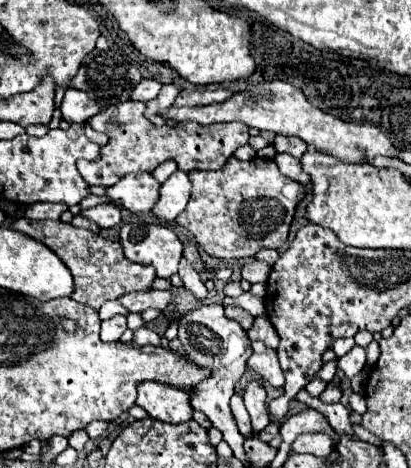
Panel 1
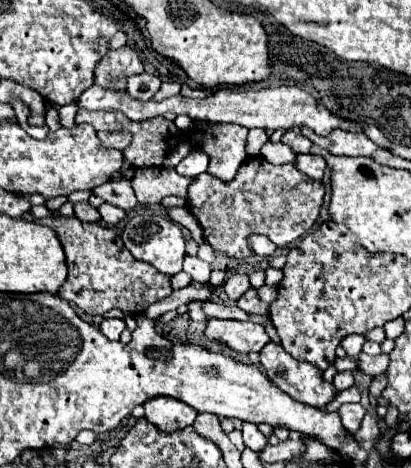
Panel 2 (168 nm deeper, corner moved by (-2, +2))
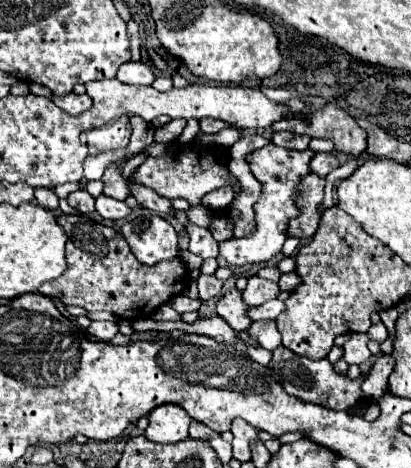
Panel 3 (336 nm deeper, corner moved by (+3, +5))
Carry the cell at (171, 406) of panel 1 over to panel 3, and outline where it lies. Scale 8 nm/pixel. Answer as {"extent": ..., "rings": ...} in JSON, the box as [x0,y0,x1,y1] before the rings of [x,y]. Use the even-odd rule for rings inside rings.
{"extent":[144,405,192,445],"rings":[[[160,405],[148,415],[148,419],[150,425],[144,435],[154,443],[164,443],[164,445],[186,439],[188,425],[192,421],[188,413],[184,413],[184,409],[180,409],[178,405]]]}

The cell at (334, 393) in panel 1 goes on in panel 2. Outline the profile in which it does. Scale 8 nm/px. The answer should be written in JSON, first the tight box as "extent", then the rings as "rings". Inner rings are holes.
{"extent":[333,372,353,390],"rings":[[[341,372],[341,374],[335,374],[333,378],[333,386],[337,390],[347,390],[353,386],[353,374],[351,372]]]}

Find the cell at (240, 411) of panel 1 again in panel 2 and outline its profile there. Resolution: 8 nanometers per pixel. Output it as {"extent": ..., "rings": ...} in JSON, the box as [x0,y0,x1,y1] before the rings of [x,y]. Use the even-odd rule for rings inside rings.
{"extent":[241,422,269,452],"rings":[[[241,422],[241,432],[243,432],[245,444],[247,444],[251,450],[255,450],[255,452],[261,452],[263,446],[269,444],[269,440],[267,440],[267,438],[257,430],[257,426],[251,424],[251,422]]]}

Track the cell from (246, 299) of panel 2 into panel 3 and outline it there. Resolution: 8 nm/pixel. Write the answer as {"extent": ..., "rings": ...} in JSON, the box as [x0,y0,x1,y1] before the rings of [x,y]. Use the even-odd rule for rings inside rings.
{"extent":[242,275,280,305],"rings":[[[252,275],[252,277],[248,277],[248,287],[242,291],[242,297],[248,305],[262,305],[270,299],[276,299],[278,293],[280,293],[278,283]]]}

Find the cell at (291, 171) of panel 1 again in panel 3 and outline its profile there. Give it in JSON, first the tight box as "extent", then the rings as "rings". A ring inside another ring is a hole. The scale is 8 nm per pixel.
{"extent":[310,153,340,177],"rings":[[[316,153],[310,165],[312,165],[312,173],[316,173],[320,177],[326,177],[330,171],[340,167],[338,159],[332,153]]]}

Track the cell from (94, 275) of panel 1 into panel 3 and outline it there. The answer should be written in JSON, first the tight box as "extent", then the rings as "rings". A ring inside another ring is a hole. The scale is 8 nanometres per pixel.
{"extent":[38,215,190,319],"rings":[[[60,215],[58,223],[68,235],[66,261],[68,267],[56,281],[40,285],[38,293],[60,299],[64,305],[78,305],[86,311],[110,311],[122,319],[148,319],[172,297],[186,291],[190,271],[180,257],[160,261],[160,265],[140,265],[128,243],[112,229],[84,215]]]}

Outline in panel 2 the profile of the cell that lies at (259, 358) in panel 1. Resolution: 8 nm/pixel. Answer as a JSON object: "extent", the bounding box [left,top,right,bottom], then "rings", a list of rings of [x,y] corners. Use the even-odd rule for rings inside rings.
{"extent":[259,342,337,408],"rings":[[[269,342],[259,356],[269,380],[297,402],[323,408],[337,394],[331,382],[323,382],[317,368],[295,360],[283,350],[281,344]]]}

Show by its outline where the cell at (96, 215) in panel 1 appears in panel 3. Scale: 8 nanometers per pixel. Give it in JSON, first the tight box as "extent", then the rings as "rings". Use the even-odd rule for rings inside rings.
{"extent":[96,195,132,219],"rings":[[[100,195],[96,197],[96,211],[102,219],[124,219],[132,213],[132,209],[124,203],[124,201],[118,201],[118,199],[112,199],[108,195]]]}

